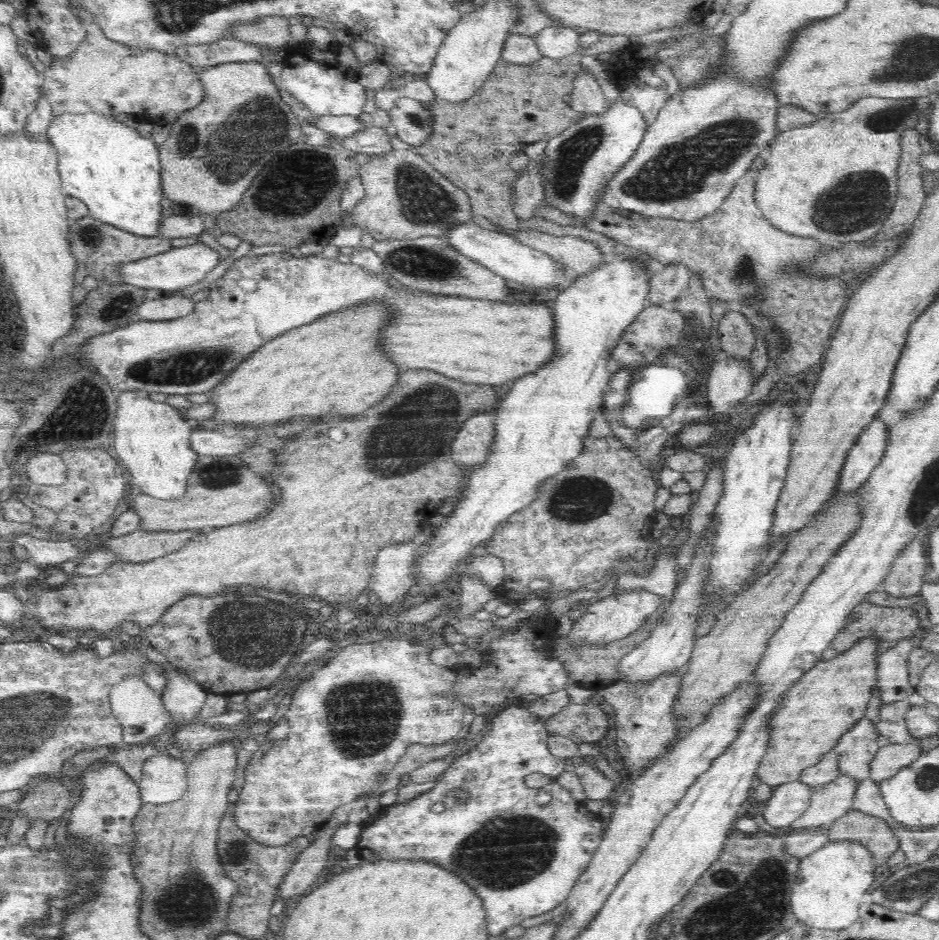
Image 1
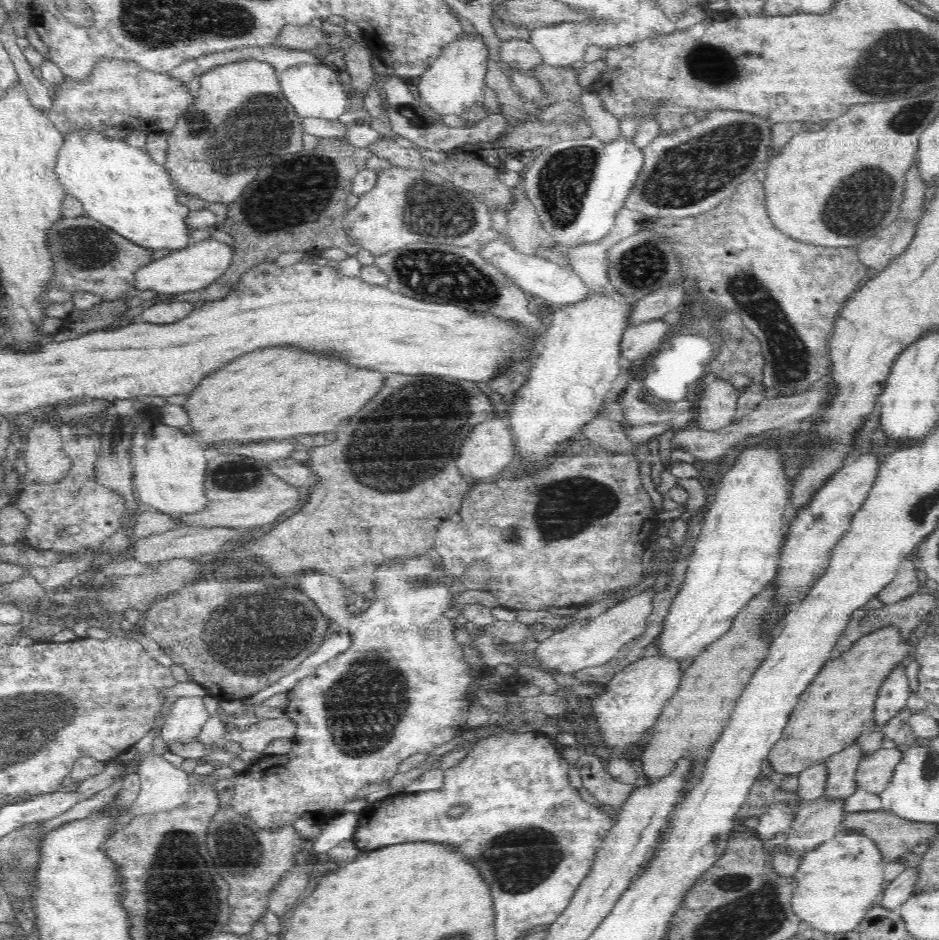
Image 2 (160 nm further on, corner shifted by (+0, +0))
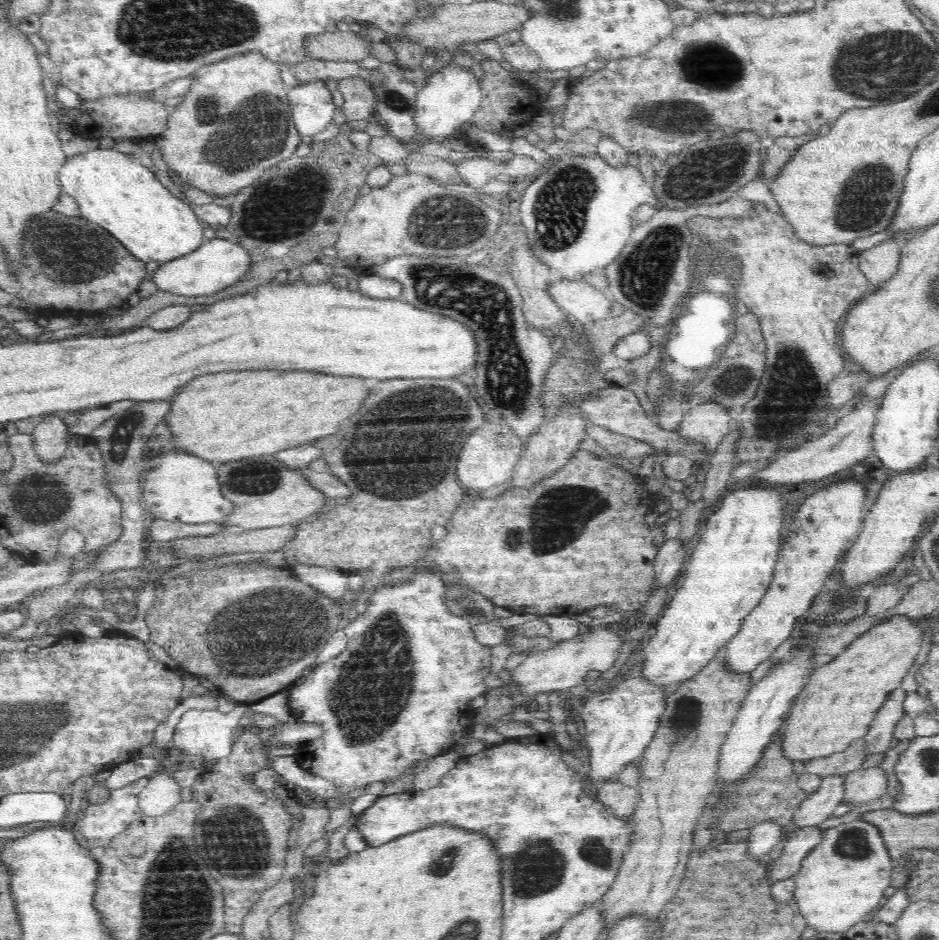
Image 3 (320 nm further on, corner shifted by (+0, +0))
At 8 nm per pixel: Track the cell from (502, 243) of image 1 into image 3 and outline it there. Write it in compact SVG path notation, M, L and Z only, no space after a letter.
M555 278L549 293L562 312L573 322L587 326L611 316L612 302L606 290L598 289L584 280Z

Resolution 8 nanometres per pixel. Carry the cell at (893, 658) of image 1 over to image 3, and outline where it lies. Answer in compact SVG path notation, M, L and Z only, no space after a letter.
M896 688L888 694L864 736L864 741L868 745L863 748L865 754L882 754L892 748L892 740L895 738L894 728L905 715L903 702L906 695L907 691L903 688Z

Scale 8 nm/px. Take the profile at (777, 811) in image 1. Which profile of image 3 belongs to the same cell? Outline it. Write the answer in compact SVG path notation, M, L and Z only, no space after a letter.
M764 820L750 826L751 833L747 838L747 855L750 858L767 861L770 850L785 839L782 827L779 824L774 824L773 820Z

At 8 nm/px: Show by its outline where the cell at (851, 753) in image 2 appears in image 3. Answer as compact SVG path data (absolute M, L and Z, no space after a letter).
M845 775L826 776L818 790L811 792L797 806L793 822L796 828L817 826L832 815L834 809L843 802Z

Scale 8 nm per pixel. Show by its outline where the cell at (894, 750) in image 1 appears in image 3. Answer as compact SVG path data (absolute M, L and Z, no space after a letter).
M879 766L858 769L845 774L843 802L850 806L866 805L887 791L884 770Z

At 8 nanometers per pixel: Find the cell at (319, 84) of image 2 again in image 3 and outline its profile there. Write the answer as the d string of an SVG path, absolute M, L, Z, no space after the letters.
M314 80L288 88L291 118L300 136L313 137L332 122L338 109L333 104L331 87L328 80Z

